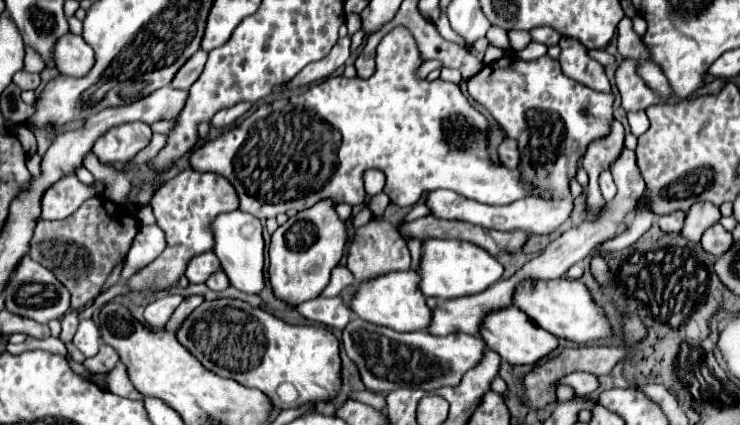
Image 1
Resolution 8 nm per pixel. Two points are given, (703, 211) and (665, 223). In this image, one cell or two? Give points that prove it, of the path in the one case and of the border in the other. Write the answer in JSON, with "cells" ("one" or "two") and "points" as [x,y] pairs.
{"cells":"two","points":[[679,233],[683,229],[685,223],[686,211]]}

